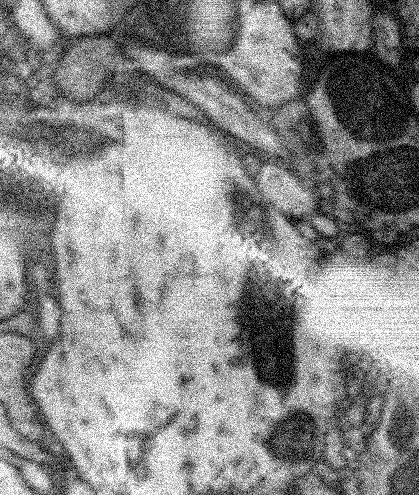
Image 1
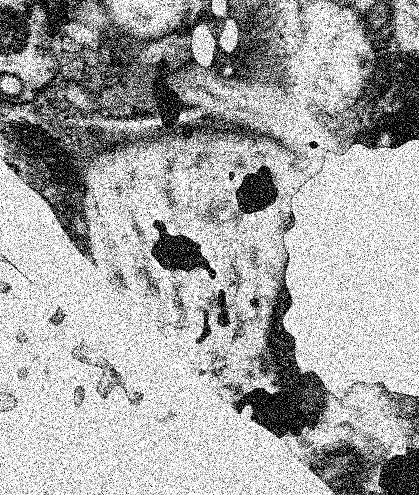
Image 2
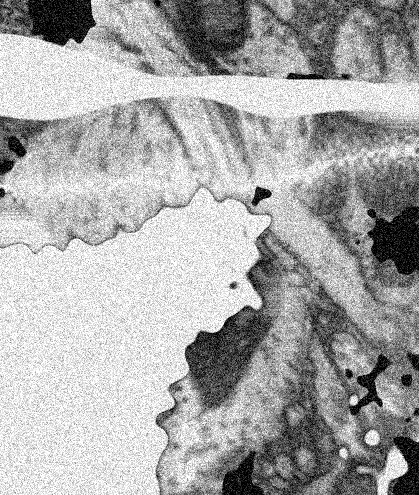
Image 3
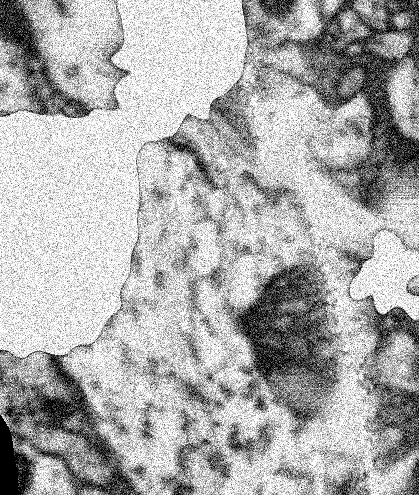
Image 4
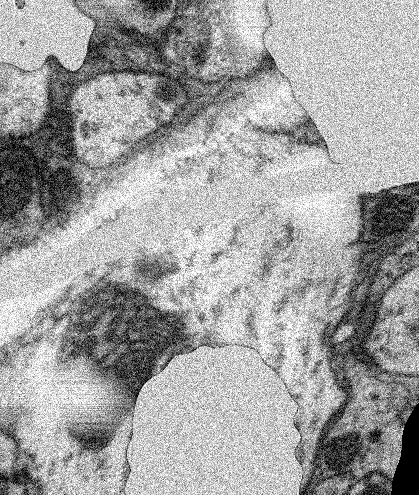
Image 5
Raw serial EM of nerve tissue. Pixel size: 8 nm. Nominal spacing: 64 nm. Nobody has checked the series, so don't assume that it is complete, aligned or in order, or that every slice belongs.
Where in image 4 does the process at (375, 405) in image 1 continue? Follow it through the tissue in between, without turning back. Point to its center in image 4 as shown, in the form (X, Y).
(391, 437)

